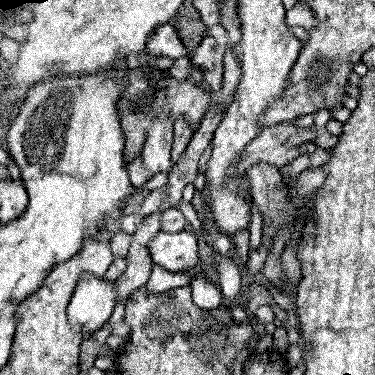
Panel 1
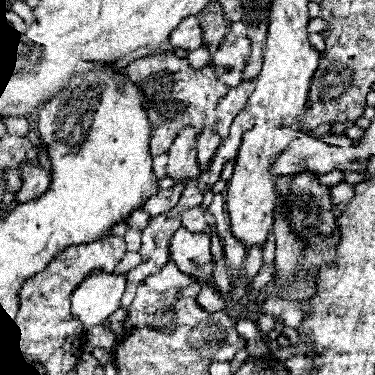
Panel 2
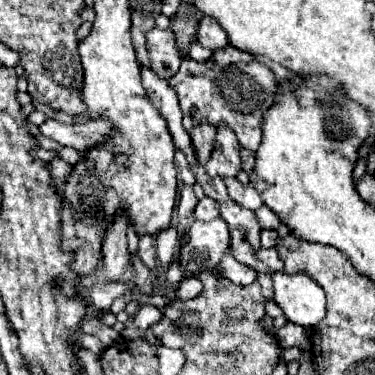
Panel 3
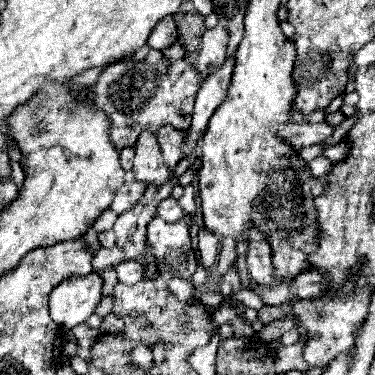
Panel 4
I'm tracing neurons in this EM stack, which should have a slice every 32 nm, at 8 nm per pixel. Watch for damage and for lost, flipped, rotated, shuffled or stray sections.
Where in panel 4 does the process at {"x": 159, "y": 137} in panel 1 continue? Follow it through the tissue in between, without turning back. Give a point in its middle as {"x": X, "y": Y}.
{"x": 149, "y": 164}

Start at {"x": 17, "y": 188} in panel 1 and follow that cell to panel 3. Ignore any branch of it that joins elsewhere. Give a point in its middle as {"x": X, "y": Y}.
{"x": 369, "y": 189}

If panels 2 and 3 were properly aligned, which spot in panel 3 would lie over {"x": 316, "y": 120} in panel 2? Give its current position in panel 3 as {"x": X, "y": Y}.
{"x": 75, "y": 108}

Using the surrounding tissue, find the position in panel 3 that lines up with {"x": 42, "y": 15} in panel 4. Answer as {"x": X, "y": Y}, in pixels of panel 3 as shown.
{"x": 332, "y": 15}

